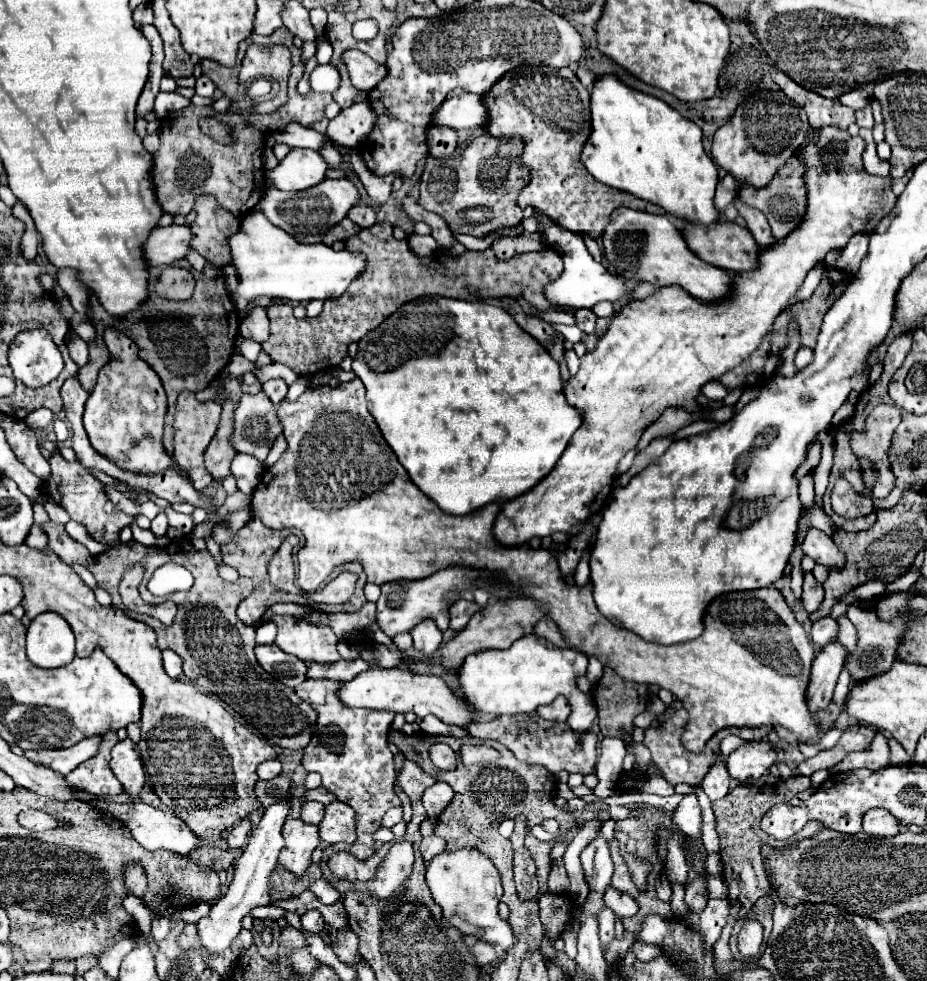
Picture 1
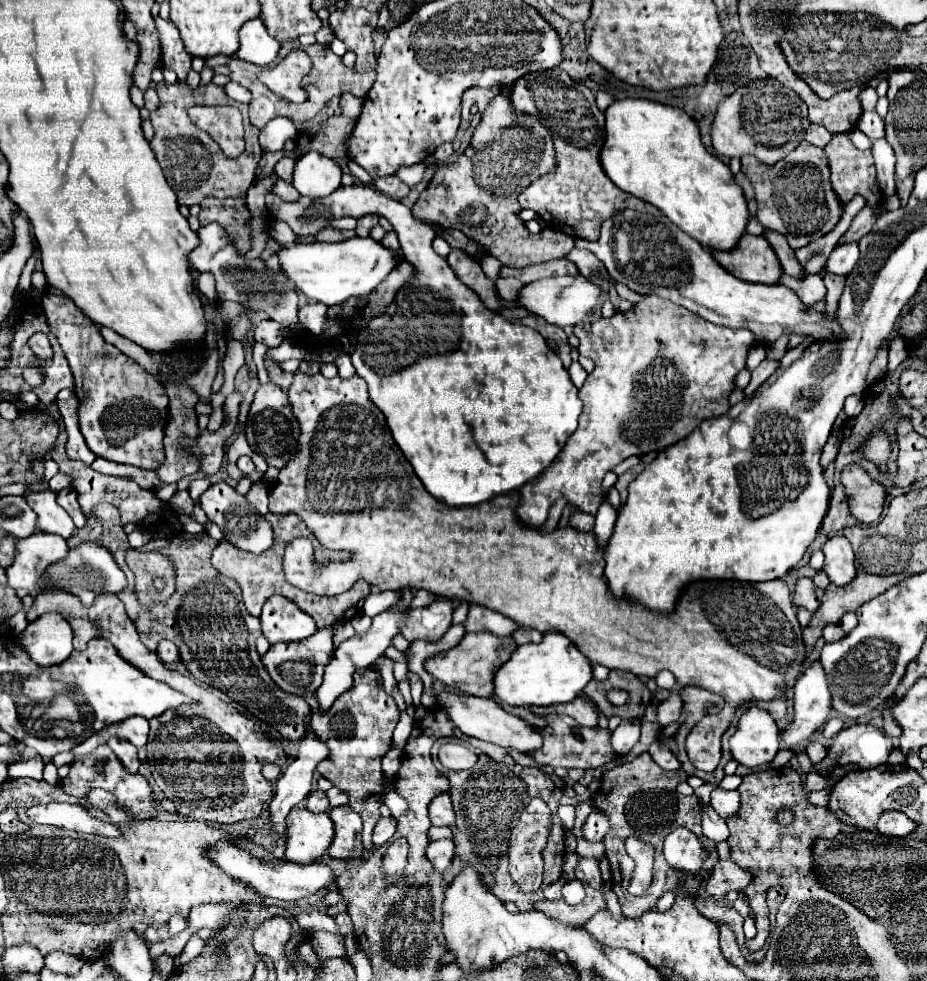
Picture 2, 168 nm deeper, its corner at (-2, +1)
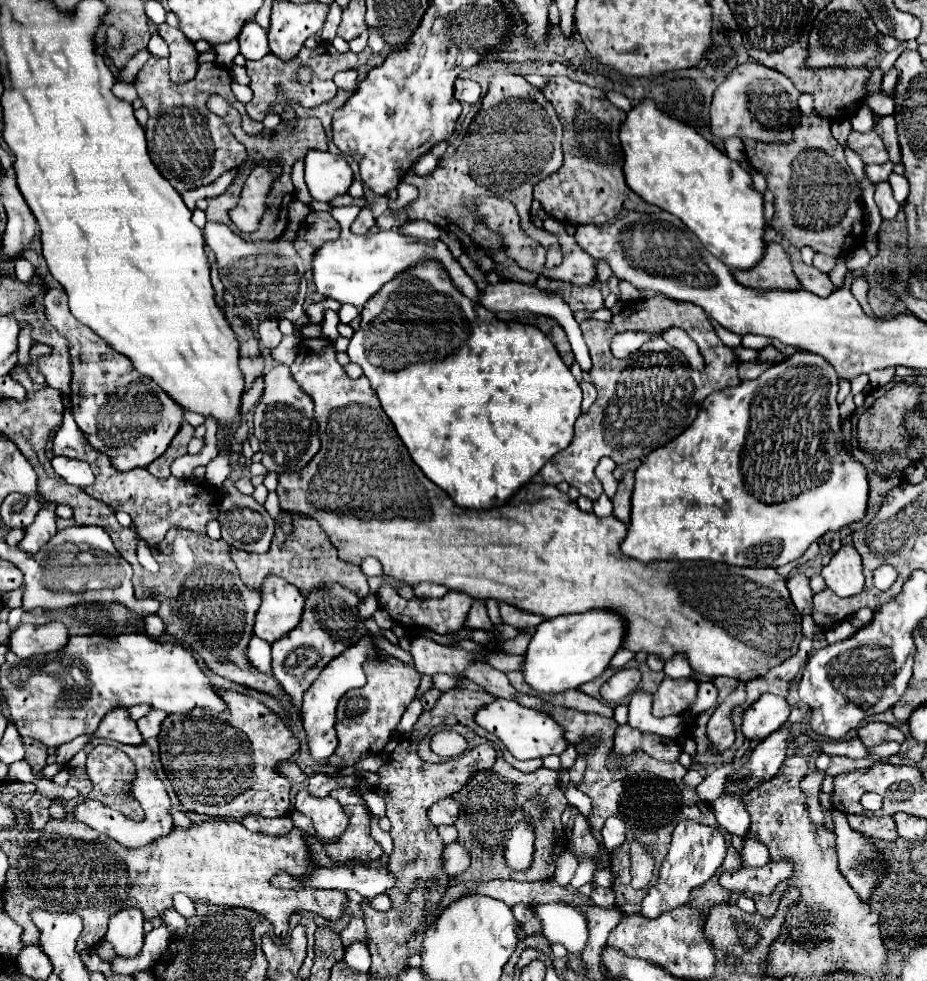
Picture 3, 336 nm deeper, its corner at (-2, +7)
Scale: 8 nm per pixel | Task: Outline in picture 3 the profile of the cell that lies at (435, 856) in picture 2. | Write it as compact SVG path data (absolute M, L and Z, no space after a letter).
M450 843L444 847L444 869L450 877L462 875L470 867L470 853L460 843Z

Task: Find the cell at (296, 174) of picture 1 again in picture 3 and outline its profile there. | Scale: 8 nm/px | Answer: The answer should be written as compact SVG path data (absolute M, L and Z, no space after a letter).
M310 151L306 155L306 185L316 201L332 201L336 195L348 193L350 185L354 181L352 167L342 155L332 155L332 153L322 153L322 151Z

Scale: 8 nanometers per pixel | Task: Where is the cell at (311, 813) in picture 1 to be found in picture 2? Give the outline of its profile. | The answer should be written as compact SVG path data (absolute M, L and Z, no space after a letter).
M316 789L316 791L312 791L312 793L308 795L306 809L312 811L312 813L326 813L326 811L330 809L330 803L328 803L326 795L324 795L320 789Z

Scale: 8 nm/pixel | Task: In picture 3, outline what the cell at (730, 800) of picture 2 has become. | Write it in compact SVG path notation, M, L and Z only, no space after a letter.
M722 795L722 797L718 797L718 799L712 803L712 809L714 809L716 821L718 821L730 835L736 835L736 837L740 837L740 839L746 839L748 829L750 829L750 815L748 815L748 811L744 809L744 805L742 805L740 799Z

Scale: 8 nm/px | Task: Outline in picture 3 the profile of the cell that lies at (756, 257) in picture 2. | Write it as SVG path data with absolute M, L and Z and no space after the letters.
M768 243L760 265L756 265L750 271L734 271L734 279L740 285L758 291L772 291L772 289L796 291L802 287L792 271L792 263L786 251L778 243Z

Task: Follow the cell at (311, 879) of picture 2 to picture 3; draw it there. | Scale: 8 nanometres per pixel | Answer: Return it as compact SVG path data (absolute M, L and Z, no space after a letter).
M314 867L310 877L302 881L294 881L294 877L274 877L274 885L294 887L294 885L316 885L316 889L340 889L348 891L354 889L362 897L376 897L380 893L390 891L396 885L396 877L384 867Z

